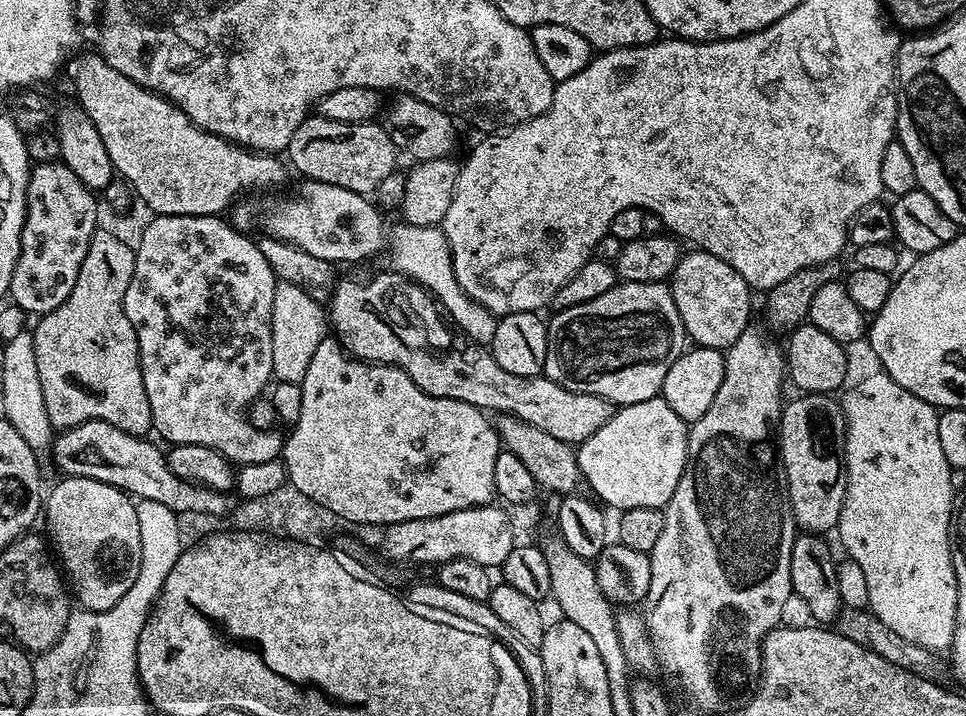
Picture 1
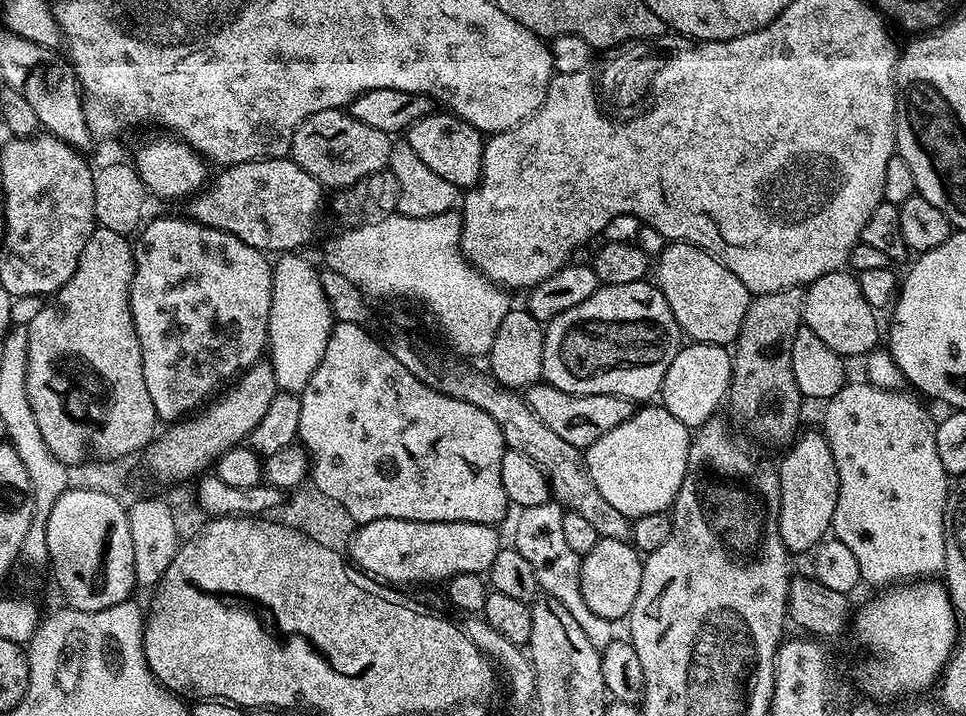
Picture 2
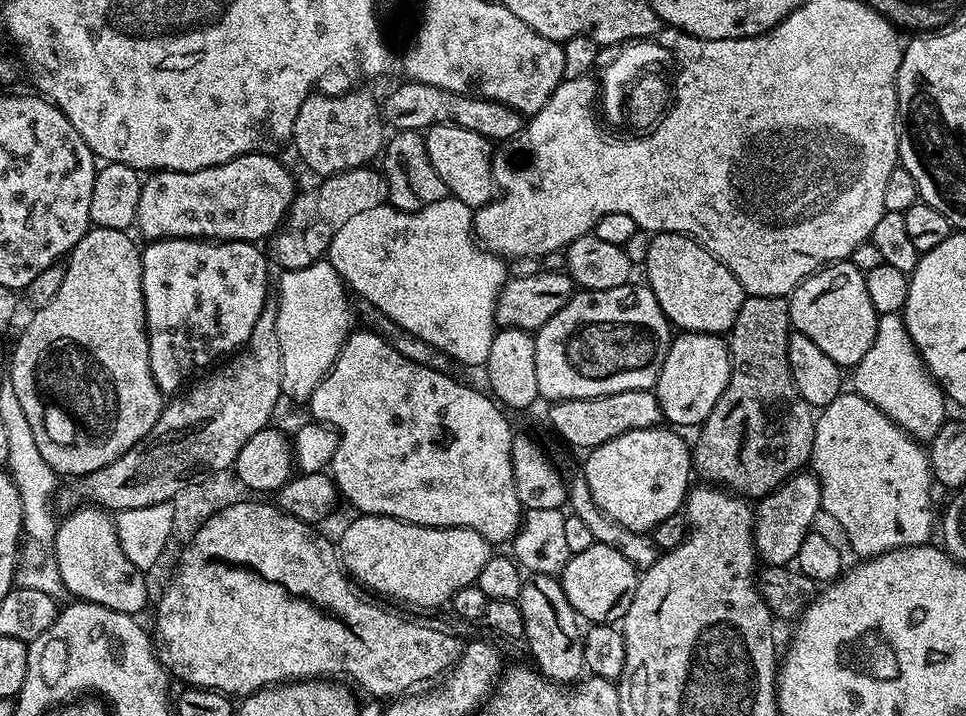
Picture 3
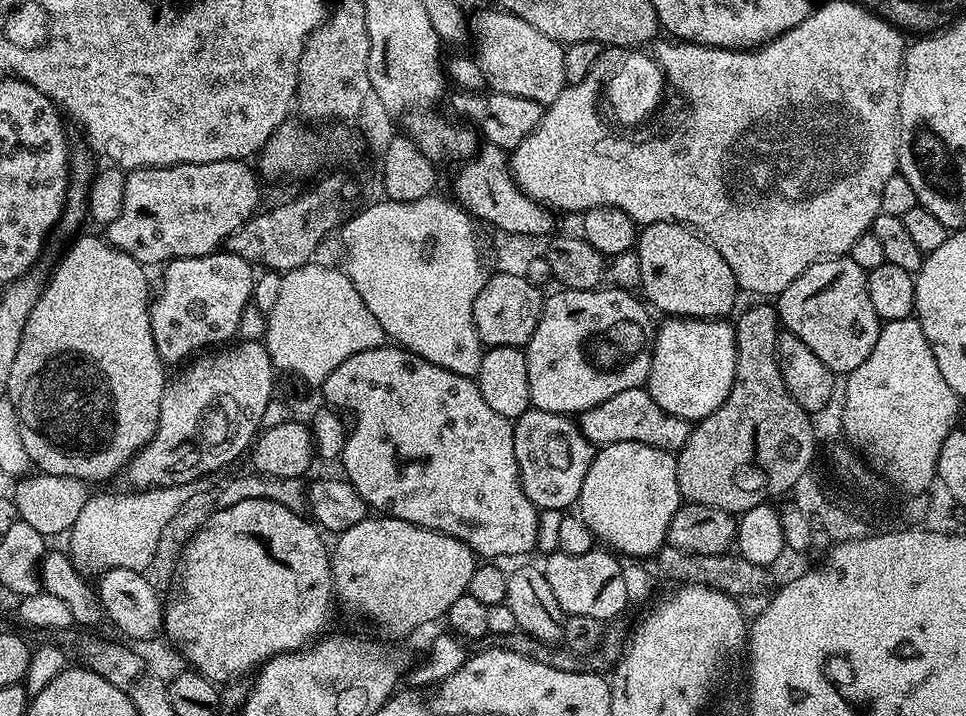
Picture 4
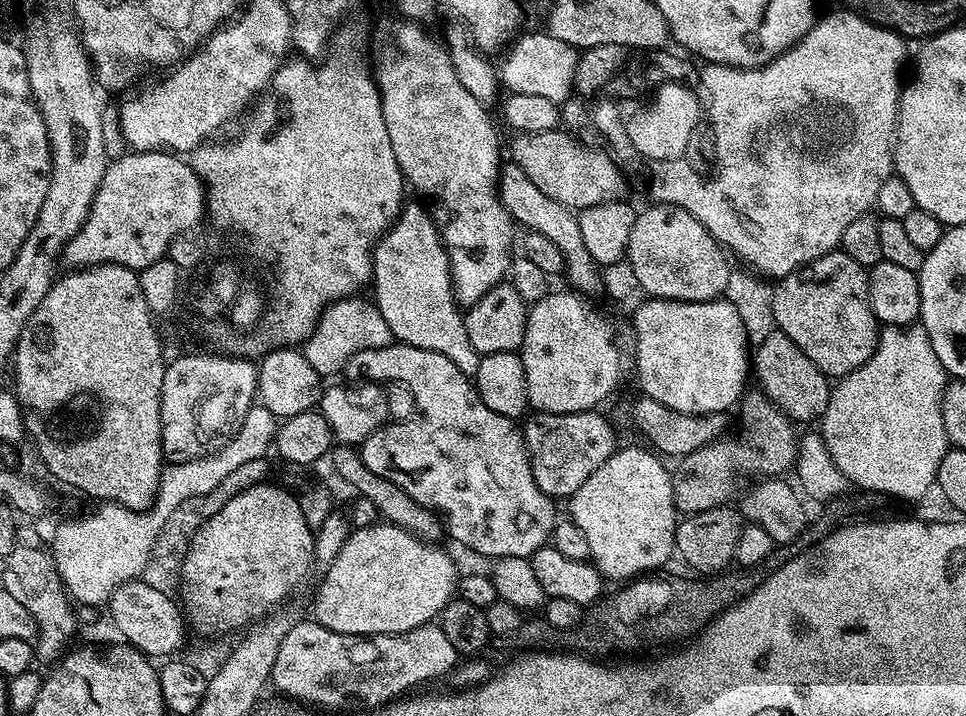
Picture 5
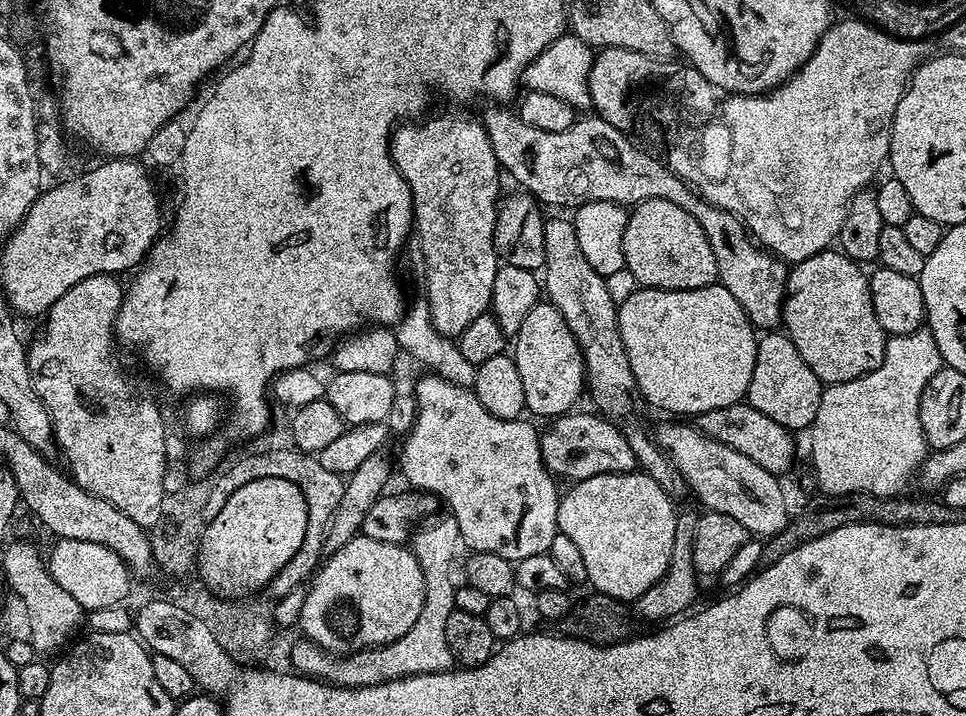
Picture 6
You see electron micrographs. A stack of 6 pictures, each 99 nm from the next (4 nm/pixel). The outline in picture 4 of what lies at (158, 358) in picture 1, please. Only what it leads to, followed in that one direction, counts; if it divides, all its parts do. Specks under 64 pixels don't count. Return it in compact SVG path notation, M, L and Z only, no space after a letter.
M217 250L208 256L169 260L163 265L162 272L164 281L160 284L160 293L157 296L155 293L150 307L154 346L165 365L172 366L184 359L187 361L193 354L213 346L227 345L233 339L231 336L239 330L244 311L254 300L253 265L238 254Z

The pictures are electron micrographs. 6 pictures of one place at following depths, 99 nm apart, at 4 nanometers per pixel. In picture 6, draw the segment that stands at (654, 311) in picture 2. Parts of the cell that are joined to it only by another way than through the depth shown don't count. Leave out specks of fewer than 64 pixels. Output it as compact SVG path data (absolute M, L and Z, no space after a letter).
M539 302L533 306L514 335L516 352L514 359L518 374L522 378L522 391L526 394L525 409L536 416L555 418L565 415L577 407L580 391L586 388L586 367L584 355L580 352L566 318L554 305Z

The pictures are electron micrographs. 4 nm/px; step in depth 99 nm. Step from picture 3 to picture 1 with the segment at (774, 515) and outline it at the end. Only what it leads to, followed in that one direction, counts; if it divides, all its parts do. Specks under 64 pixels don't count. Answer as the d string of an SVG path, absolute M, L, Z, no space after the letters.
M811 394L797 395L797 400L792 400L783 405L778 421L778 455L780 463L784 466L784 473L788 479L788 497L790 498L790 506L792 513L796 519L797 529L803 530L808 534L828 534L828 531L835 529L840 522L840 515L842 514L842 502L844 495L848 489L848 475L844 472L844 449L842 447L844 442L844 410L841 401L835 395L829 394L827 396L814 396Z

